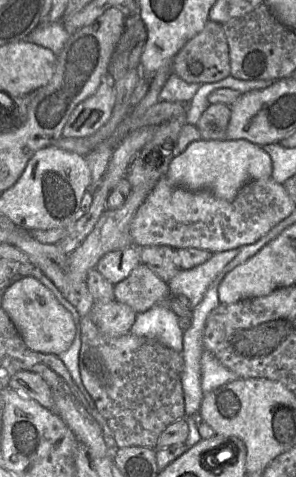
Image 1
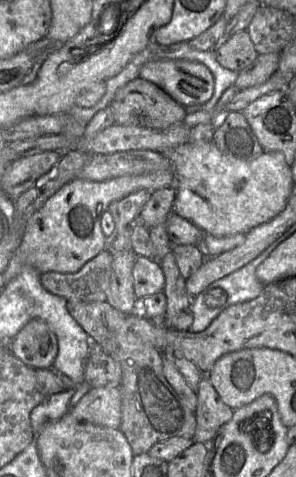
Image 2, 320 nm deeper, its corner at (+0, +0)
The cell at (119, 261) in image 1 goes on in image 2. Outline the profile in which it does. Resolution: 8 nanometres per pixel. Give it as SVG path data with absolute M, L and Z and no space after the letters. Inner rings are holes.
M137 256L132 274L134 293L138 299L163 292L165 276L160 263L155 259Z

